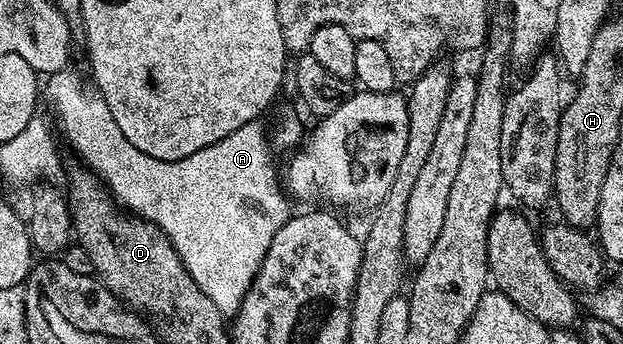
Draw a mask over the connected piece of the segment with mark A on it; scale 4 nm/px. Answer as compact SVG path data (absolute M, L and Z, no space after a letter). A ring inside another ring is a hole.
M73 69L56 71L55 74L48 76L46 83L49 84L46 87L44 84L44 94L46 91L49 103L53 106L53 111L57 114L58 121L61 122L62 133L69 138L70 145L85 158L83 160L84 166L105 184L109 194L113 196L114 200L126 212L147 219L150 223L157 224L157 228L171 241L171 245L177 250L181 260L185 262L185 268L191 273L195 285L199 285L199 289L203 289L203 293L207 293L207 297L211 297L211 301L215 301L215 309L219 309L222 315L226 317L236 316L237 312L241 309L243 297L249 291L249 286L253 284L253 278L257 276L259 269L263 265L263 257L267 257L267 249L271 249L271 241L275 237L275 233L279 233L279 229L283 229L283 225L291 217L291 210L289 211L290 200L287 198L286 192L279 182L279 171L273 168L272 153L274 154L274 152L270 147L271 139L267 131L265 135L265 127L261 124L261 121L239 125L239 129L235 129L235 133L227 133L227 137L223 137L219 141L199 149L199 153L191 153L191 157L183 157L179 161L159 161L155 157L147 157L147 153L139 153L139 149L135 149L135 145L131 145L131 141L127 141L127 137L123 137L123 132L119 130L119 125L115 125L115 117L111 117L111 109L107 109L103 97L98 95L96 90L86 80L85 84L73 72Z

